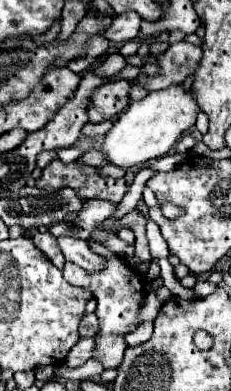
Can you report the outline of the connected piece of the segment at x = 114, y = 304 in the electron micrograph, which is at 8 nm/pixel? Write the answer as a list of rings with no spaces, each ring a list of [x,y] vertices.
[[[112,255],[110,259],[104,259],[104,269],[102,271],[86,271],[74,263],[64,265],[64,279],[72,285],[86,287],[92,291],[98,307],[96,315],[100,321],[100,329],[94,335],[94,355],[92,359],[100,361],[104,369],[116,369],[122,363],[126,341],[124,335],[134,331],[138,327],[138,315],[142,311],[142,291],[146,293],[146,281],[144,277],[134,271],[122,257]]]

